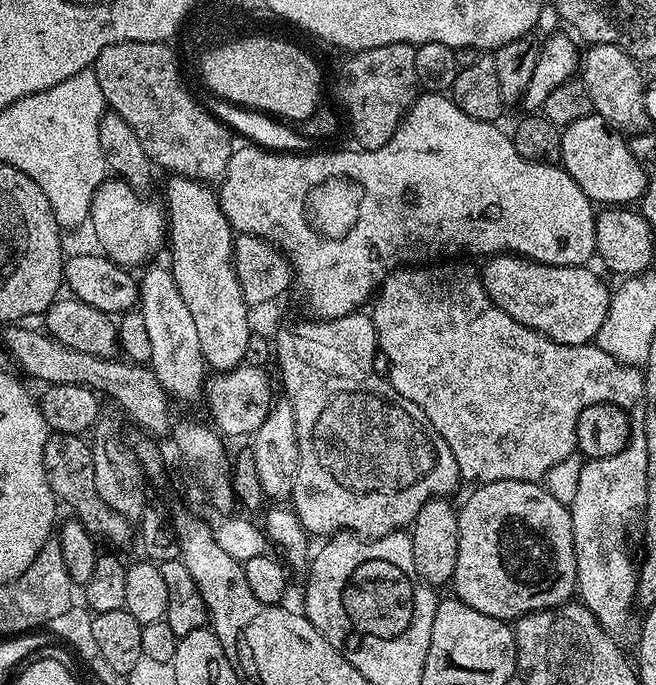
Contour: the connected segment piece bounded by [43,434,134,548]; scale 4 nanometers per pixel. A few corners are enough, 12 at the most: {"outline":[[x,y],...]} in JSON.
{"outline":[[54,434],[43,468],[56,498],[97,539],[124,548],[133,521],[98,498],[91,445]]}

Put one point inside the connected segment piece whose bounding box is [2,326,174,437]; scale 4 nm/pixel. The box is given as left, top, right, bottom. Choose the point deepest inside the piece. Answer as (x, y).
(134, 386)

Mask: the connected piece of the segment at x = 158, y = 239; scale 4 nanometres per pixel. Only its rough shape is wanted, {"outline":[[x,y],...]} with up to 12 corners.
{"outline":[[119,178],[92,193],[99,251],[144,266],[166,244],[166,212]]}

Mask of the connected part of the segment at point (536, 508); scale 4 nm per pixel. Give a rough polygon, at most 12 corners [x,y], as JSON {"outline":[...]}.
{"outline":[[490,481],[458,508],[455,599],[505,622],[577,591],[569,505]]}

